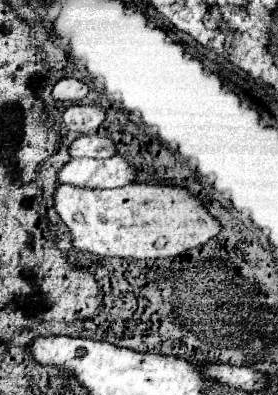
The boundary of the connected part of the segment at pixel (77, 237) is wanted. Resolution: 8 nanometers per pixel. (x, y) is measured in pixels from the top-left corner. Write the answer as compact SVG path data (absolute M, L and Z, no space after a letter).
M62 184L56 194L56 212L72 232L76 250L118 258L168 258L196 248L218 236L220 222L204 208L202 200L186 188L164 184L128 184L122 188L76 188Z

